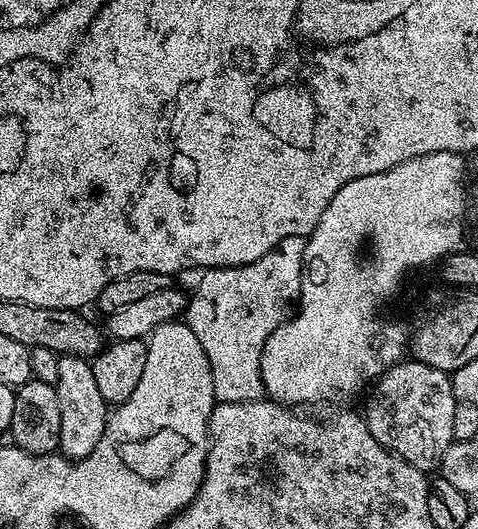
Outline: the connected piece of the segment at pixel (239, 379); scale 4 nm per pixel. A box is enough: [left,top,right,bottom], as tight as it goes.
[185,236,307,403]

